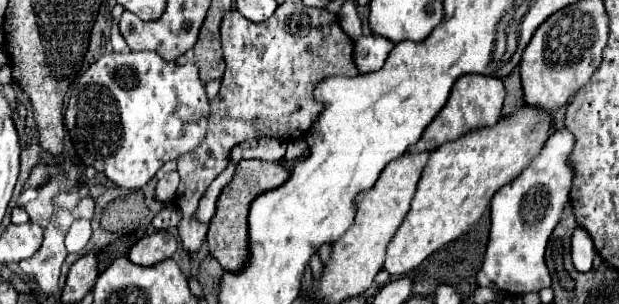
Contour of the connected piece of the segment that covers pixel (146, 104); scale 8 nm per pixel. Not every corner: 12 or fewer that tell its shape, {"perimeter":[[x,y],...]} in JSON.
{"perimeter":[[110,53],[70,93],[84,165],[140,189],[194,151],[196,63]]}

